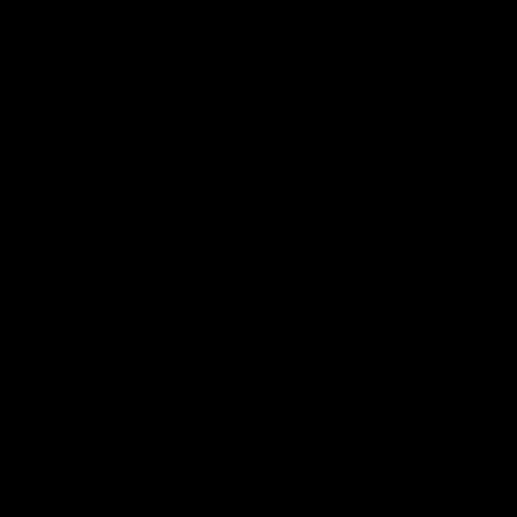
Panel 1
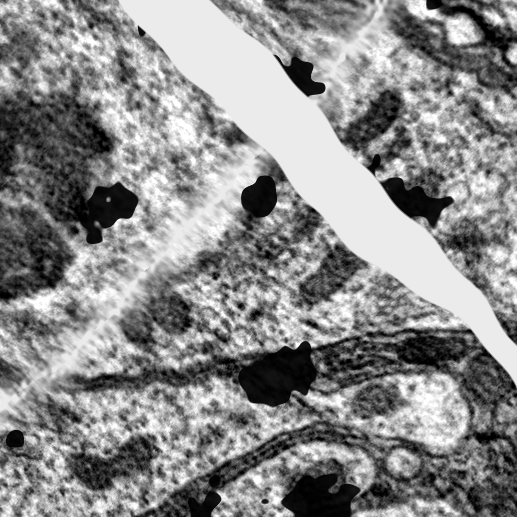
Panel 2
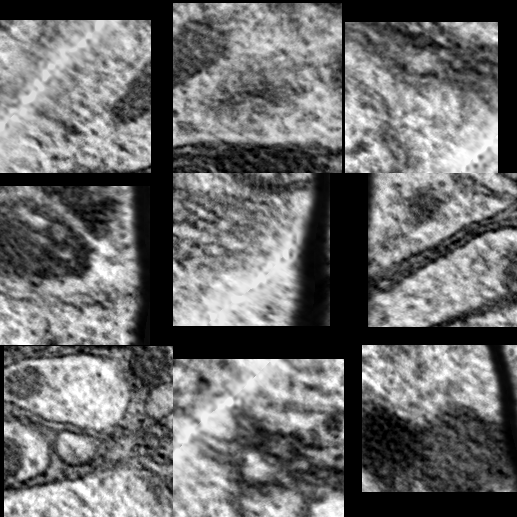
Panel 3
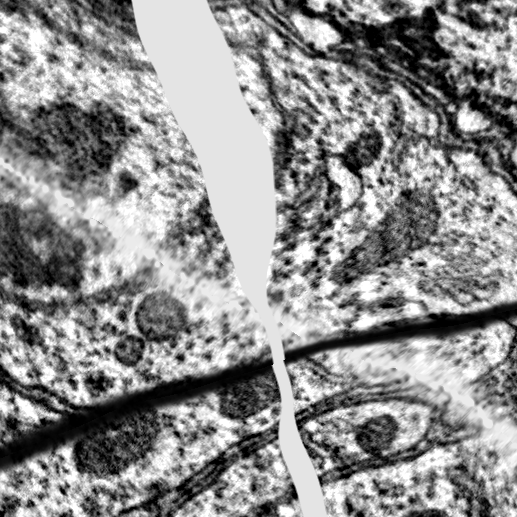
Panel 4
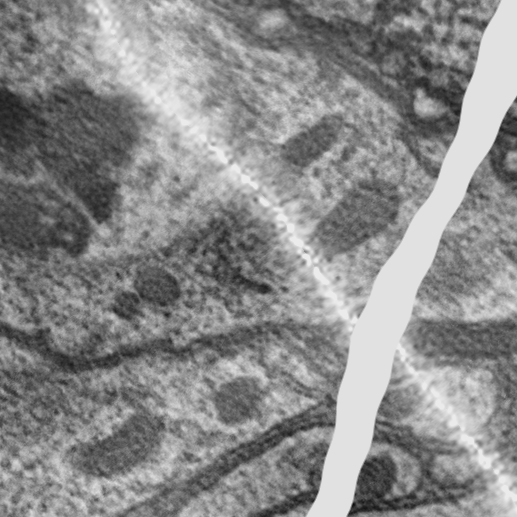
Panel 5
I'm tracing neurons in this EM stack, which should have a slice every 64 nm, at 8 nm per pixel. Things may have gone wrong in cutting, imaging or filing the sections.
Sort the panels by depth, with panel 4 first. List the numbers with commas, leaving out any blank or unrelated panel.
4, 5, 3, 2

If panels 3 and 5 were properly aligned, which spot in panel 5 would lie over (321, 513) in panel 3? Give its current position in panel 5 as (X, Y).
(515, 161)

